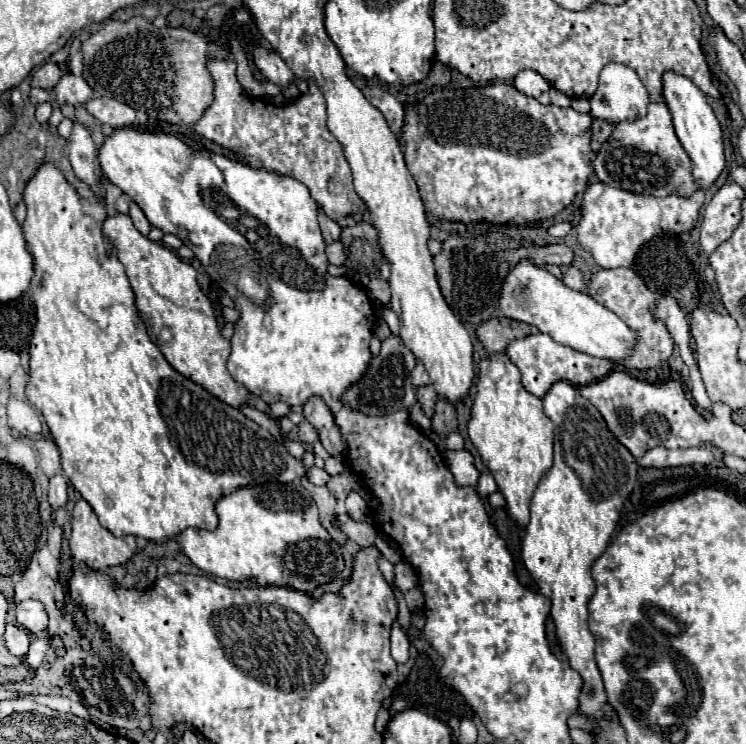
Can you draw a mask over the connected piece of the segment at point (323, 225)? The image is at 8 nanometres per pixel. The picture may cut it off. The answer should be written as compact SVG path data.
M322 210L318 212L318 222L320 222L320 230L322 230L322 238L324 238L326 246L332 244L332 242L336 242L340 238L340 230L342 228L334 220L330 220Z

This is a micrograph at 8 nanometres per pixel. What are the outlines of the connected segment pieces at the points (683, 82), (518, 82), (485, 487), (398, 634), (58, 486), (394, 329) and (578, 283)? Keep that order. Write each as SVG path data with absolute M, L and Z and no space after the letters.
M672 70L662 74L662 96L666 100L666 106L670 108L676 136L682 142L688 156L692 158L694 180L700 188L708 188L724 170L724 144L720 122L714 116L710 104L706 102L704 92L690 78L682 74L676 74Z
M522 70L516 78L514 78L514 88L530 98L540 98L542 92L548 92L550 90L550 84L540 76L536 74L534 70Z
M480 472L480 478L478 478L478 482L476 482L476 492L478 492L478 496L480 498L486 498L488 494L492 494L492 492L496 492L498 488L496 488L496 482L494 482L494 478L488 474L488 472Z
M394 620L394 624L392 624L390 642L392 642L392 658L394 658L396 662L406 662L406 660L408 660L408 648L410 648L410 642L408 642L406 634L402 632L398 620Z
M56 474L50 478L50 488L48 488L48 500L52 510L56 512L58 508L66 506L66 478L62 474Z
M383 308L382 310L382 318L387 323L390 331L394 335L400 334L400 321L398 316L394 311L389 308Z
M570 268L570 270L564 274L562 282L564 282L568 288L572 288L572 290L578 290L578 292L584 292L584 290L586 290L586 286L584 286L584 276L582 276L582 272L578 272L576 268Z

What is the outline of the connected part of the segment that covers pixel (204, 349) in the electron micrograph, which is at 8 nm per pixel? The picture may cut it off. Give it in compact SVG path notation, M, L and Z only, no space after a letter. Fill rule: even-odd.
M128 214L108 216L104 220L104 236L114 244L116 256L124 264L134 292L138 316L144 322L150 340L160 348L168 364L228 406L240 408L248 404L250 392L240 386L226 368L230 342L220 334L214 308L196 282L196 270L190 264L182 262L178 254L166 246L150 242L146 236L142 236L134 228ZM162 330L168 330L164 340Z

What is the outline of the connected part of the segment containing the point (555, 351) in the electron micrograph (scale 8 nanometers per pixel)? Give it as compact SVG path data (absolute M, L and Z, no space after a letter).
M530 334L522 340L514 340L512 344L506 346L504 350L510 358L510 362L514 362L518 366L518 370L522 372L522 386L538 396L544 398L544 394L550 390L552 384L564 380L570 382L574 386L586 386L590 382L600 380L602 376L606 376L612 370L612 360L604 360L604 358L594 358L594 356L582 356L582 352L576 352L572 348L566 348L558 342L554 342L548 334Z

